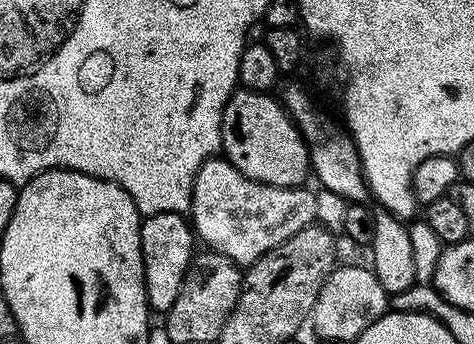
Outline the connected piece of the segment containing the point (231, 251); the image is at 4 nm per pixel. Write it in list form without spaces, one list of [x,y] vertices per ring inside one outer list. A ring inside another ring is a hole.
[[[212,158],[205,161],[195,175],[189,220],[193,225],[194,235],[202,243],[204,240],[207,243],[204,245],[210,251],[220,252],[233,258],[233,262],[237,265],[250,266],[259,261],[269,250],[281,246],[281,242],[293,238],[293,234],[316,223],[315,215],[319,212],[319,200],[309,189],[310,187],[307,186],[278,188],[262,184],[256,180],[245,178],[225,158]]]

